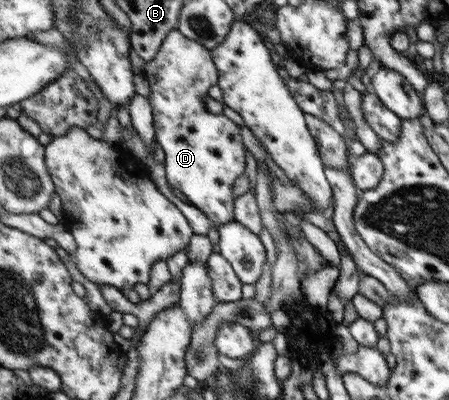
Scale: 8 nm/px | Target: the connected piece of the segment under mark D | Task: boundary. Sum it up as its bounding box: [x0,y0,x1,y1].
[142,28,245,244]

